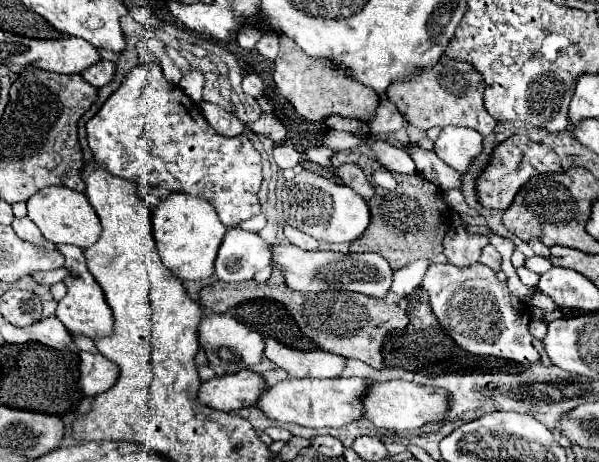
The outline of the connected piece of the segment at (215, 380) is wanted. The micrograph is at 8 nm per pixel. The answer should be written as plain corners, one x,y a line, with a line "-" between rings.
241,370
235,374
213,376
199,388
199,400
215,410
231,412
245,406
253,406
265,392
263,378
253,370

